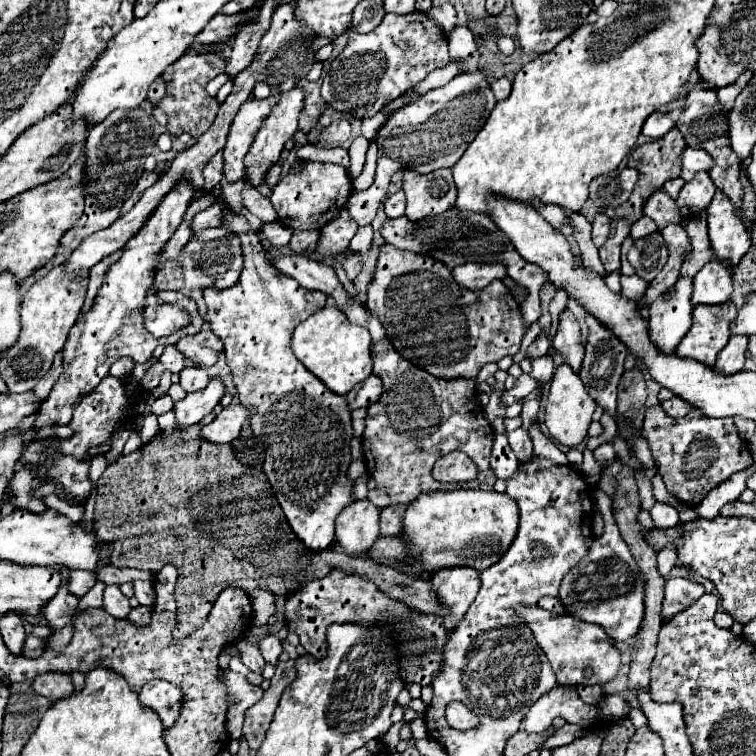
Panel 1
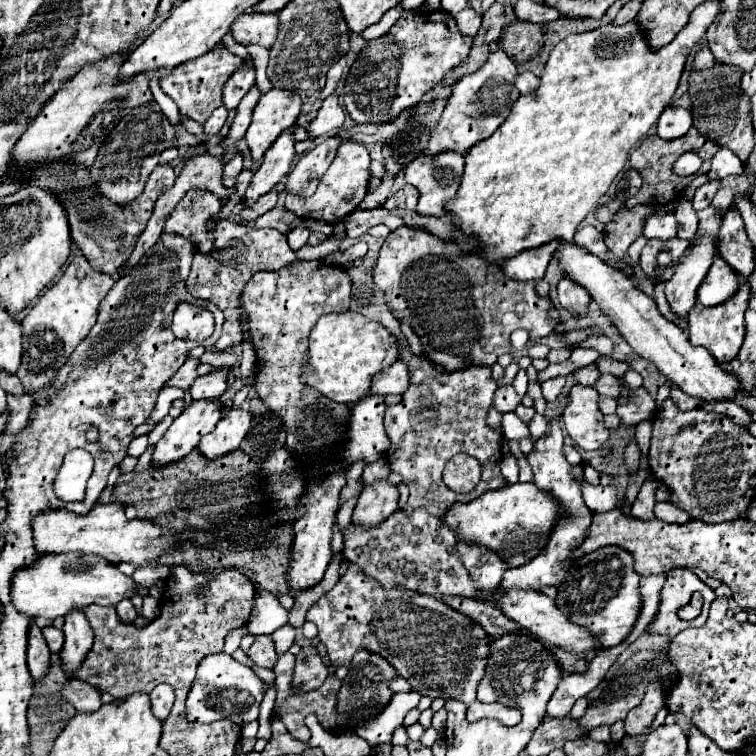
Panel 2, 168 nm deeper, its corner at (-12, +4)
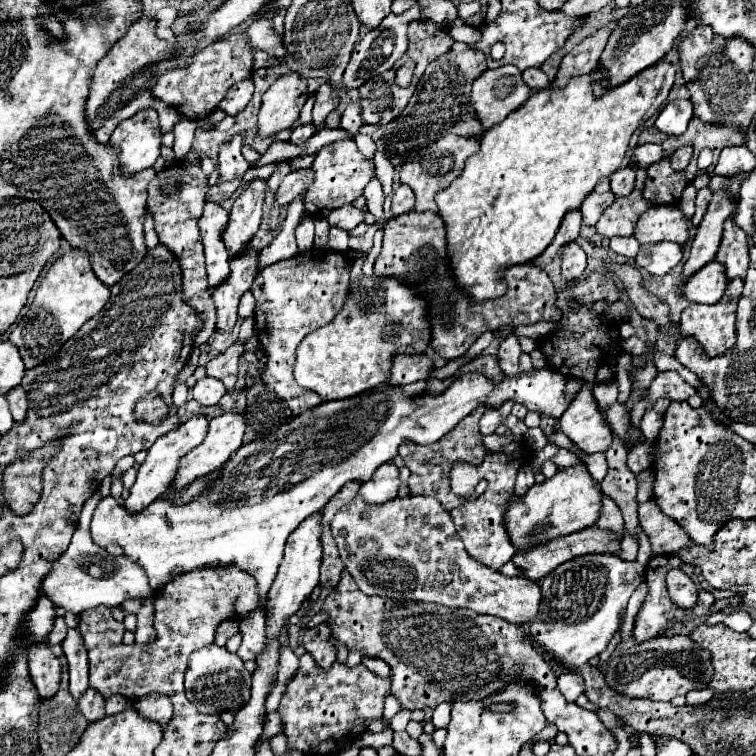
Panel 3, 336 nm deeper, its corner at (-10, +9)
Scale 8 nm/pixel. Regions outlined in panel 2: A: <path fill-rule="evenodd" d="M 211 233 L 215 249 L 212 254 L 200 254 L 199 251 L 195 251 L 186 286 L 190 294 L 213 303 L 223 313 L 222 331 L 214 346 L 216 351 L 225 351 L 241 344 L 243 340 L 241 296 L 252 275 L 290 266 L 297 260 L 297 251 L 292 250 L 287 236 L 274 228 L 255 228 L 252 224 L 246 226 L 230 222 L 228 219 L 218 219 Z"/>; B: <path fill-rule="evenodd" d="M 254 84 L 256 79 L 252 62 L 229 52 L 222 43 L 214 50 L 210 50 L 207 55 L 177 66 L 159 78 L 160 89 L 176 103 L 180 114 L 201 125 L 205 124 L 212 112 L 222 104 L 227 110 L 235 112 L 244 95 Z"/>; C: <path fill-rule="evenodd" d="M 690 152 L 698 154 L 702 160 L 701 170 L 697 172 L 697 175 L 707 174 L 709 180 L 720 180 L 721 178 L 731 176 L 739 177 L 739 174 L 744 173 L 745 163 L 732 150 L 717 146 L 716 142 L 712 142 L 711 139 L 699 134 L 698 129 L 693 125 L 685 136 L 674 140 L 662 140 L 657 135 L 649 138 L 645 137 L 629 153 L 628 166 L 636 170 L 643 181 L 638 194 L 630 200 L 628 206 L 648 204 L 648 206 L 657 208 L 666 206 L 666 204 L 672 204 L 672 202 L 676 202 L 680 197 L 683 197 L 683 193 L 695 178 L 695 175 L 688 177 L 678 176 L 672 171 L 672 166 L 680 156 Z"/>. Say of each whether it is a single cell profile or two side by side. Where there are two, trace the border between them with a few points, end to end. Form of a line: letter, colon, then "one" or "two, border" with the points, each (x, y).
A: one
B: two, border (245, 60), (223, 86), (223, 103)
C: two, border (720, 147), (711, 158), (710, 168), (707, 173)

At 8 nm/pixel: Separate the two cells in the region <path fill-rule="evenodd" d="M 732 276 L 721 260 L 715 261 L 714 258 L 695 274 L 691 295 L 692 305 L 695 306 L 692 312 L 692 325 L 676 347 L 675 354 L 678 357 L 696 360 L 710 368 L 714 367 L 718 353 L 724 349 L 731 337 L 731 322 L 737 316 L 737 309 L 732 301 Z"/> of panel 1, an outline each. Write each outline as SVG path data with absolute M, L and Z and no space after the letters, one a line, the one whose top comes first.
M714 258L699 270L693 279L692 305L719 305L732 300L733 274L721 260Z
M733 301L719 305L699 305L693 309L692 325L682 338L675 354L714 367L718 353L731 337L731 322L737 316Z

